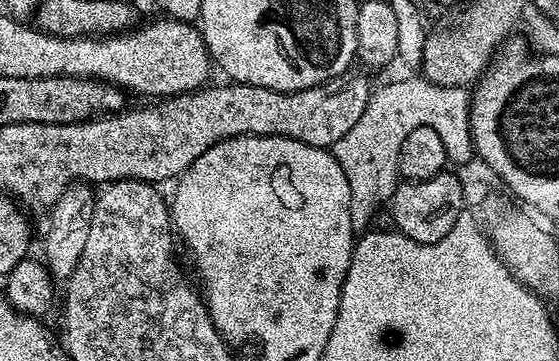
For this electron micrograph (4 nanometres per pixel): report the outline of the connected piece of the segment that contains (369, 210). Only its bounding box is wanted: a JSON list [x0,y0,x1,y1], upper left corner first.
[331,76,474,233]

